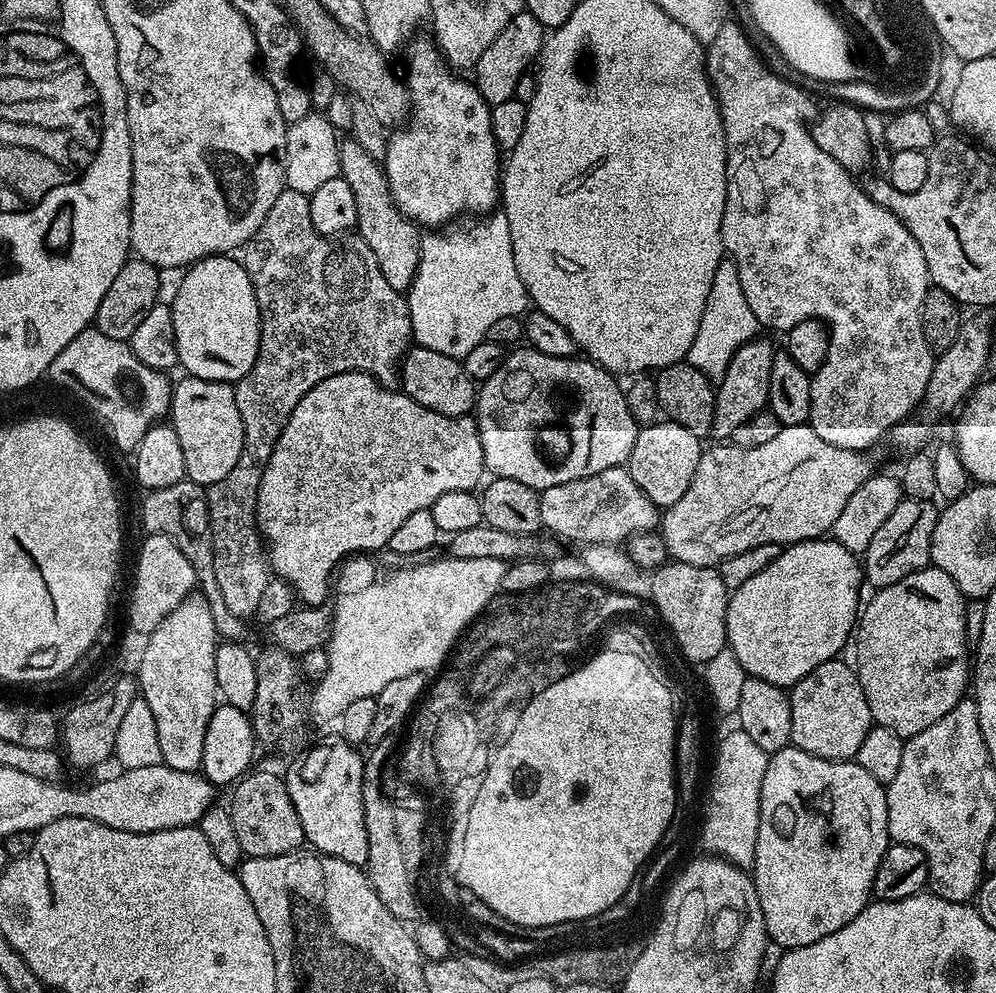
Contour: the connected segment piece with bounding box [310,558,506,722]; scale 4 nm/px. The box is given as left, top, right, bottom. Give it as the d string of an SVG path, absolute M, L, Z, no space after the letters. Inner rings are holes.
M441 558L428 565L376 576L378 568L371 559L349 559L343 565L344 577L341 580L339 577L334 584L335 591L337 588L340 593L336 596L336 608L331 609L331 632L326 643L328 665L326 674L315 681L310 692L311 719L313 716L316 720L339 721L342 710L358 698L376 696L382 686L405 674L431 673L431 668L438 667L447 656L449 659L465 629L501 591L505 567L505 561L498 558Z

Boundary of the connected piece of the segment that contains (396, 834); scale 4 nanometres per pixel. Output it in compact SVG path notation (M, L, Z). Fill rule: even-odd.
M388 740L371 745L364 761L362 782L362 814L366 818L366 842L368 843L368 881L374 886L382 906L394 914L394 918L412 922L421 915L420 900L416 897L416 883L420 880L420 867L424 864L424 816L412 808L395 804L384 793L380 775L388 760Z

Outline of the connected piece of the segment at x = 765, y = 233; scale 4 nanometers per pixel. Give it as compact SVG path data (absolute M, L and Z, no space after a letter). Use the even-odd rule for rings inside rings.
M725 22L722 30L718 30L718 34L714 34L714 38L706 45L706 67L708 70L708 81L712 84L712 91L716 93L716 100L720 103L720 113L722 114L722 122L724 123L724 133L726 134L726 206L722 214L722 242L724 243L724 251L727 259L734 262L734 266L738 266L738 282L742 282L742 294L746 294L746 303L750 305L750 310L754 310L754 318L765 329L781 328L787 330L798 326L798 322L803 320L823 320L828 326L828 337L830 338L830 350L826 362L811 377L812 385L810 386L810 410L807 423L818 434L818 438L830 442L830 446L842 446L842 450L850 450L861 454L867 453L867 448L872 448L880 439L882 441L889 435L889 432L900 421L909 419L921 407L924 395L926 394L927 383L930 382L931 370L934 361L934 353L929 348L926 338L922 334L922 298L926 298L930 287L928 279L928 271L926 270L926 258L922 258L922 246L918 246L918 242L914 242L914 234L910 234L910 230L906 230L906 226L896 215L890 210L886 210L882 206L878 206L878 202L874 202L867 194L864 193L863 187L859 183L855 184L853 173L847 168L843 168L838 162L834 162L834 158L830 158L830 154L826 154L826 150L818 150L818 142L814 142L812 133L804 120L804 96L791 84L788 80L783 80L780 76L775 76L766 65L760 61L758 53L752 49L752 44L748 41L748 36L733 22Z

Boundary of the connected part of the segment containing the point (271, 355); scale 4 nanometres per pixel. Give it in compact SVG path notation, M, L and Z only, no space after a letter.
M284 187L282 194L278 194L274 206L270 206L270 214L266 214L262 226L258 226L256 233L244 243L242 249L242 263L252 283L252 289L256 295L258 310L260 311L260 345L258 346L258 358L254 362L254 366L250 366L248 373L241 380L235 381L234 384L238 414L242 414L242 430L244 431L242 454L238 454L238 462L234 465L234 470L230 470L230 474L226 474L226 478L222 478L222 482L214 482L207 489L209 522L213 536L215 577L218 580L219 589L222 590L226 608L241 618L256 616L262 590L265 590L270 579L266 544L261 537L259 528L256 526L256 499L258 498L258 486L262 482L262 474L266 470L266 462L270 462L270 454L274 450L274 446L294 410L294 406L298 406L298 402L302 402L304 395L314 386L318 386L318 382L322 382L326 378L334 378L334 374L342 374L343 372L364 372L368 376L373 376L383 388L399 389L400 373L398 369L412 340L407 299L401 293L396 292L394 286L390 286L390 282L386 282L386 278L382 274L382 269L378 266L370 246L366 246L366 242L359 234L345 234L339 238L318 234L318 230L314 230L314 222L310 222L310 202L308 198L309 195L306 193L299 193L297 190Z

